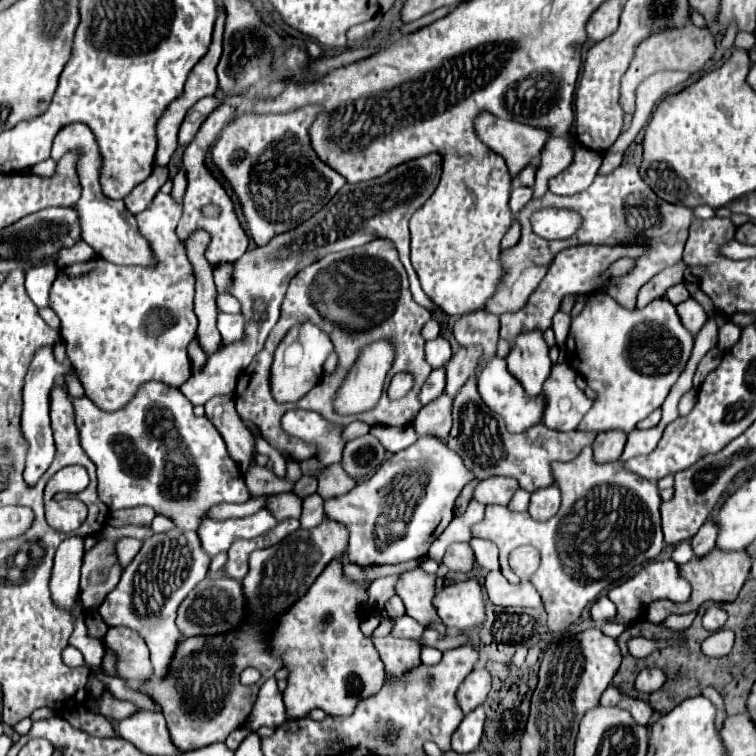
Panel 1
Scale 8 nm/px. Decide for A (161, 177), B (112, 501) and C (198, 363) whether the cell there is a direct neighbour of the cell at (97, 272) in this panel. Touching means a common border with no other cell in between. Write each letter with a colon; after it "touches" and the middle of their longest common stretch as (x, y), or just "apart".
A: touches (147, 205)
B: touches (132, 398)
C: touches (188, 356)

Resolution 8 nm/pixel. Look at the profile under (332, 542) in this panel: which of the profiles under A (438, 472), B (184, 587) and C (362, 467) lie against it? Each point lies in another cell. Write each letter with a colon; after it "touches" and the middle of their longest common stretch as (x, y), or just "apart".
A: touches (345, 528)
B: touches (169, 661)
C: apart

